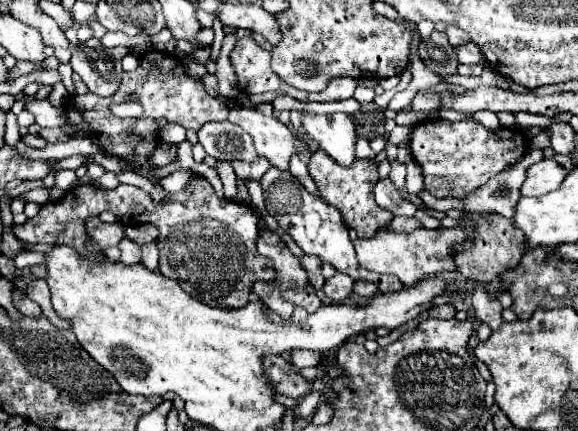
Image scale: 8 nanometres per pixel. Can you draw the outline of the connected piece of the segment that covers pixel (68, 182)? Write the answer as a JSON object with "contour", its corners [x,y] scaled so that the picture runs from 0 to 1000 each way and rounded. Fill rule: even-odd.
{"contour":[[[106,394],[106,399],[95,404],[95,427],[106,441],[123,441],[126,432],[137,427],[137,418],[133,418],[133,408],[130,408],[126,394]]]}

